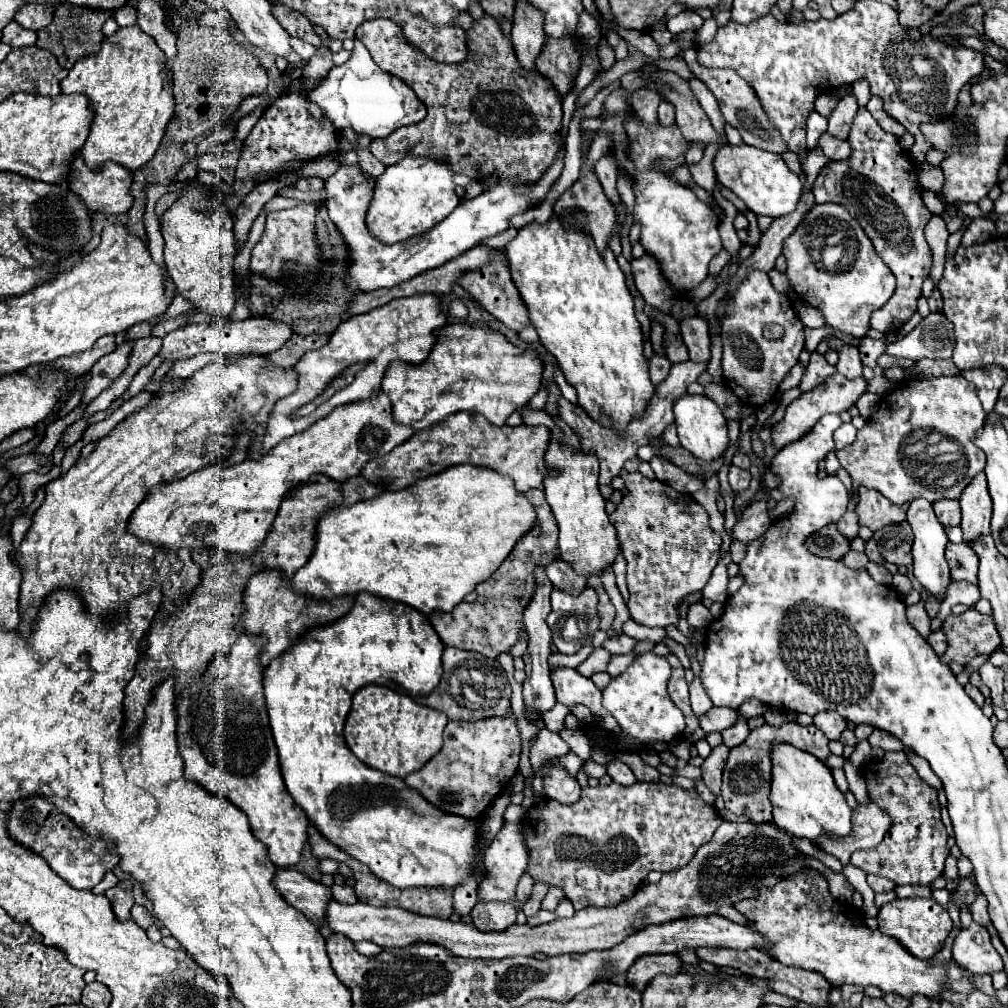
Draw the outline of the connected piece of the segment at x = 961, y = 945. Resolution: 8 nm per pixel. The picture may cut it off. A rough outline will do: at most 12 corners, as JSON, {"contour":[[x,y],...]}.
{"contour":[[973,922],[957,934],[953,960],[973,974],[1003,970],[989,932]]}

